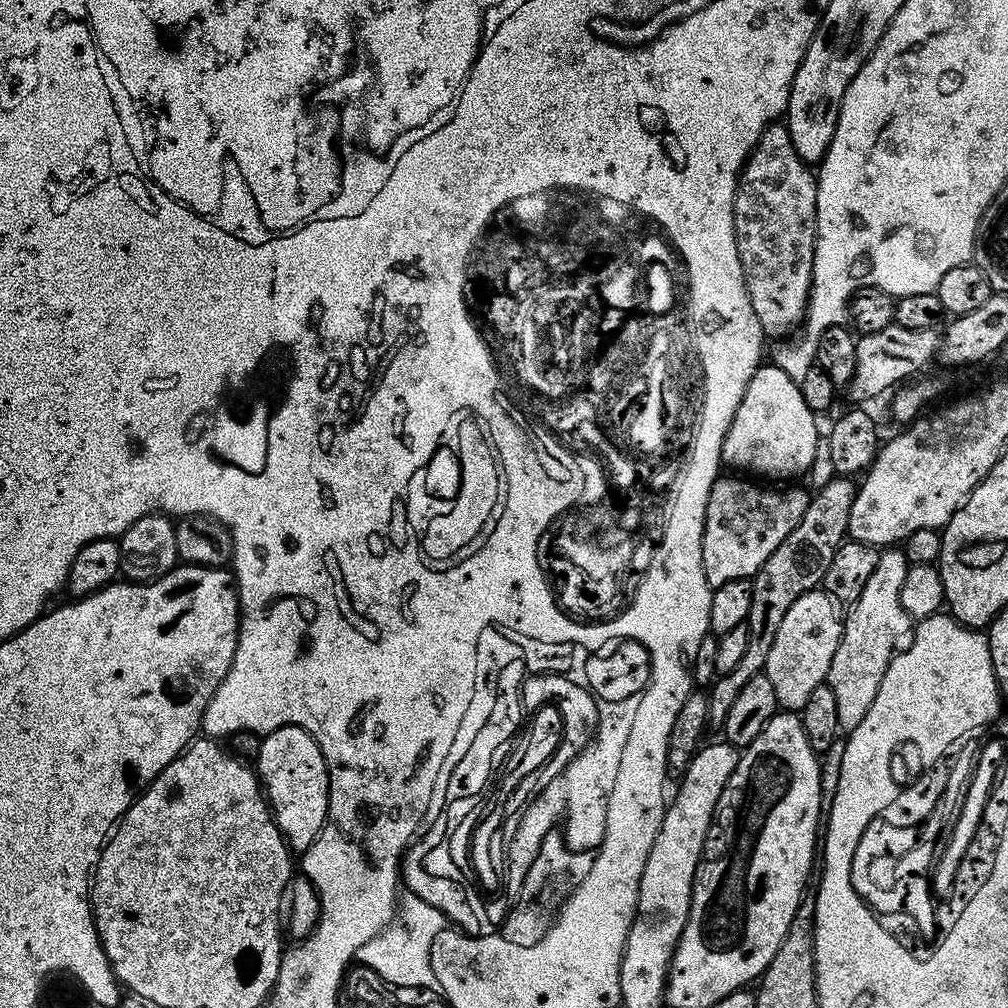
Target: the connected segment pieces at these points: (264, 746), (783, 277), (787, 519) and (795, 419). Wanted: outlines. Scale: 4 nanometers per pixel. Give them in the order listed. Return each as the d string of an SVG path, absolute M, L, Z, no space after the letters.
M287 724L261 737L254 768L260 778L272 816L285 843L296 852L312 845L329 812L329 770L321 748L310 733L301 727Z
M773 122L769 124L768 129L760 135L760 141L756 143L755 148L752 149L751 154L748 156L748 160L744 163L744 169L740 171L739 177L736 181L736 197L734 198L734 234L736 235L736 245L738 246L738 258L742 262L742 274L744 275L744 285L748 291L748 297L750 298L750 306L754 310L754 314L758 314L758 322L762 326L765 337L772 338L772 336L784 336L780 338L788 338L792 331L799 329L801 325L805 323L808 315L808 299L810 298L810 290L812 289L812 275L814 274L814 250L816 249L816 182L817 177L814 175L813 169L809 165L805 164L804 160L798 158L798 152L794 150L794 142L790 138L788 133L787 123Z
M721 474L717 476L714 486L710 490L710 498L706 502L704 515L704 533L702 534L702 570L706 574L708 587L716 589L726 582L735 579L747 580L756 575L756 571L763 566L766 558L782 546L786 534L802 522L802 514L806 514L806 506L810 499L809 493L800 488L784 488L788 486L772 486L763 488L763 483L752 478L745 478L740 474Z
M774 362L761 363L760 367L757 368L756 372L750 378L750 382L746 386L746 394L742 394L742 402L738 406L738 410L734 414L734 422L730 422L730 430L726 434L724 439L724 445L722 446L722 461L725 465L728 464L729 469L739 470L744 474L751 474L756 478L764 478L760 476L773 476L773 481L784 482L787 476L800 476L812 463L816 460L816 420L818 420L817 413L810 410L810 406L806 406L806 401L802 399L802 390L800 389L799 383L790 378L790 374L786 374L782 369L777 366Z

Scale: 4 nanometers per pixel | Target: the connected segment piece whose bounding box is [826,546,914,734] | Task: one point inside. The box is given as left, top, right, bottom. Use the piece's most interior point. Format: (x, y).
(872, 626)

